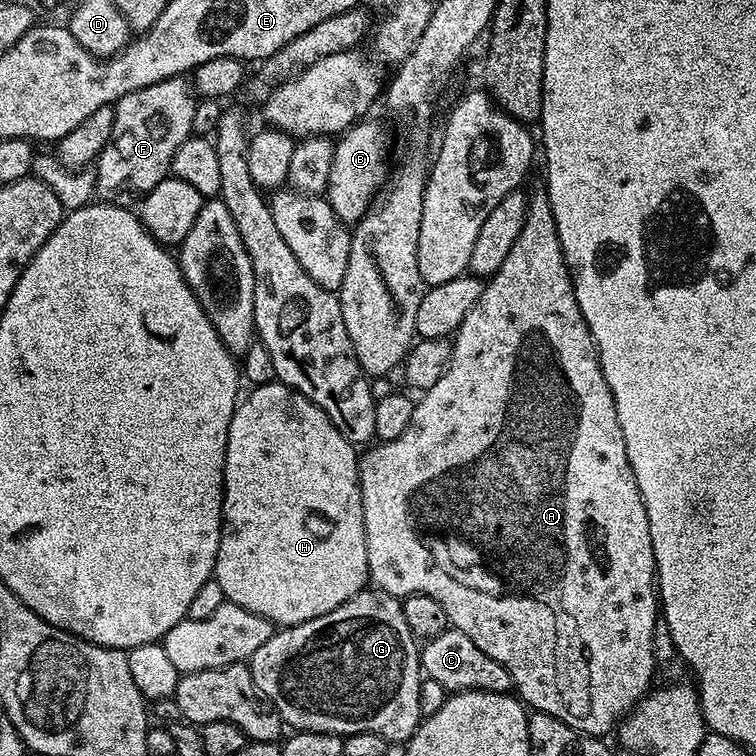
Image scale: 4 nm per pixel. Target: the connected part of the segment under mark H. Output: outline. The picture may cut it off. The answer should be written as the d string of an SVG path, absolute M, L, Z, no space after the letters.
M279 382L258 384L251 391L248 397L245 395L237 403L234 414L230 418L230 430L226 442L226 466L224 467L224 521L220 527L214 578L218 586L222 586L222 594L227 603L242 606L266 618L273 626L293 628L296 624L310 622L310 618L322 618L322 614L330 614L330 610L342 606L342 602L365 591L369 583L358 448L346 438L342 438L338 426L334 426L334 422L330 422L326 413L300 392L295 392L294 389L287 388Z

